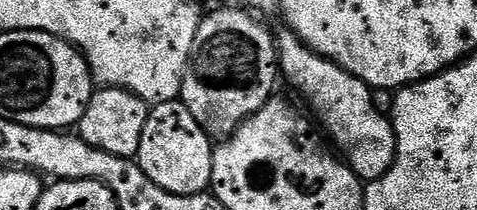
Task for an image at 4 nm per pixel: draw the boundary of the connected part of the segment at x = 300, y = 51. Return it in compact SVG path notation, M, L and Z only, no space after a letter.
M278 32L275 37L279 69L284 80L286 77L309 100L310 107L321 120L320 128L327 134L345 164L353 170L353 174L365 183L378 181L393 166L397 140L392 120L386 114L384 117L373 102L374 90L334 61L328 61L326 57L308 49L296 33L284 32Z

